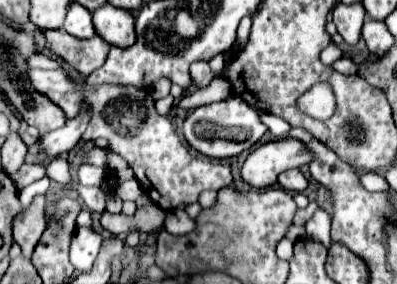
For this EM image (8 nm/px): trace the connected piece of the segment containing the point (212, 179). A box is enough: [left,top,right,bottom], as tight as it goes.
[29,70,233,210]

